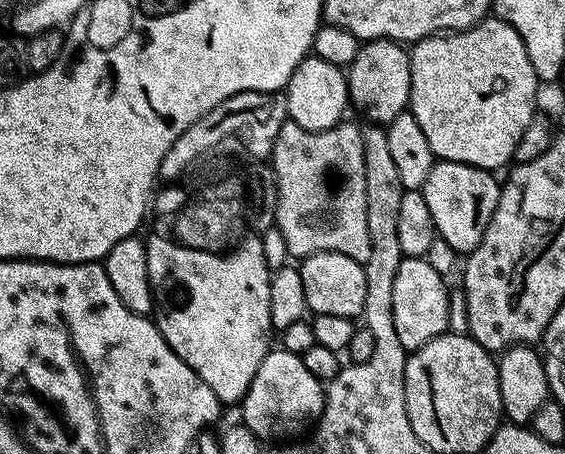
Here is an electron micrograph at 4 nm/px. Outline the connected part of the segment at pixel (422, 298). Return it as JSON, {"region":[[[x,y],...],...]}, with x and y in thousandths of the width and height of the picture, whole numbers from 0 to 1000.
{"region":[[[715,566],[710,590],[703,590],[703,617],[696,617],[696,716],[703,720],[710,758],[724,775],[745,769],[775,736],[793,733],[795,632],[784,621],[789,621],[786,606],[775,604],[754,566]]]}

